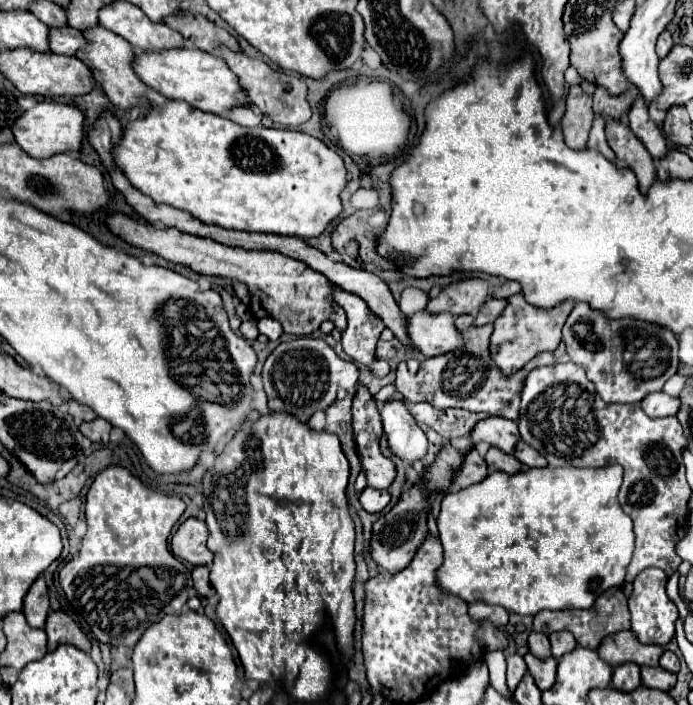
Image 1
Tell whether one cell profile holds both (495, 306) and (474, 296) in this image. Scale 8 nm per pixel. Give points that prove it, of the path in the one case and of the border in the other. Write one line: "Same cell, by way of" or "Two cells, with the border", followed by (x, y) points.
Two cells, with the border (475, 316), (477, 315), (479, 308), (484, 304), (484, 301), (491, 295)

